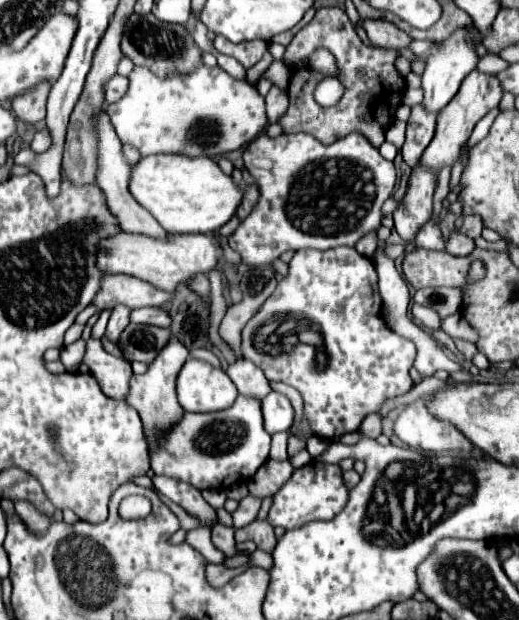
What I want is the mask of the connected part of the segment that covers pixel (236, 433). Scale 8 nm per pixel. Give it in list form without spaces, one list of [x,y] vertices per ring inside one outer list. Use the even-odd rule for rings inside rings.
[[[238,399],[232,407],[216,413],[184,413],[182,421],[168,431],[162,439],[156,451],[152,451],[152,471],[156,475],[164,475],[170,479],[178,479],[184,483],[190,483],[196,489],[226,489],[234,485],[236,481],[252,479],[254,473],[268,461],[270,451],[270,435],[262,427],[262,411],[258,399]]]

